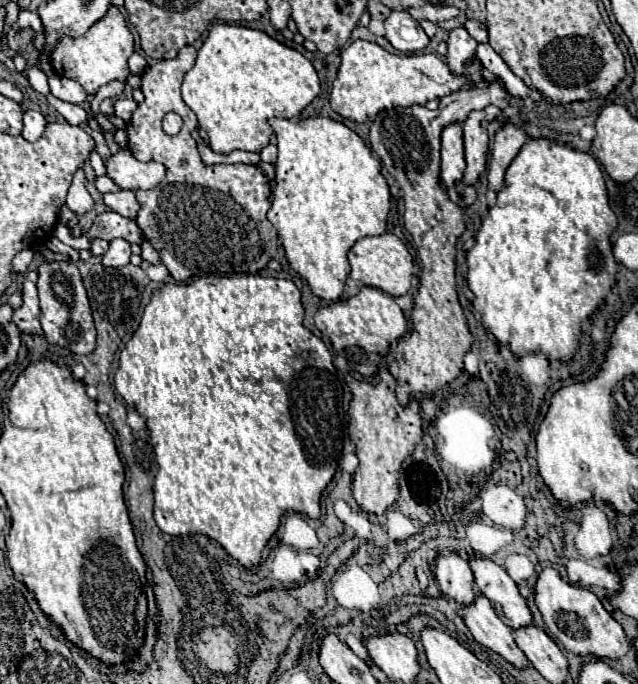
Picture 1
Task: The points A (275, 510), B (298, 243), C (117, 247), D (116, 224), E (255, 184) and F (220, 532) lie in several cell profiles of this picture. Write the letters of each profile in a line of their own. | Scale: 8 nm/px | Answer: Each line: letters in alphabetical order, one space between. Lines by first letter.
A F
B
C
D
E

